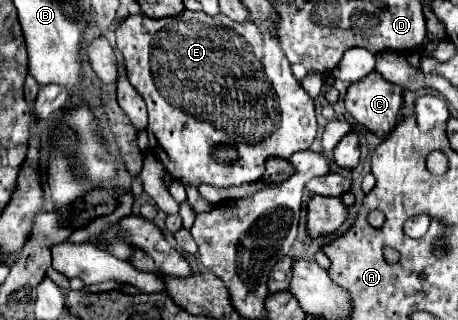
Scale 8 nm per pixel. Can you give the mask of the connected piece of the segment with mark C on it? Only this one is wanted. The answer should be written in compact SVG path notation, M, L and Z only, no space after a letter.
M372 72L372 76L366 76L366 80L348 86L344 104L356 124L374 136L384 138L400 118L402 88L382 80L378 72Z

